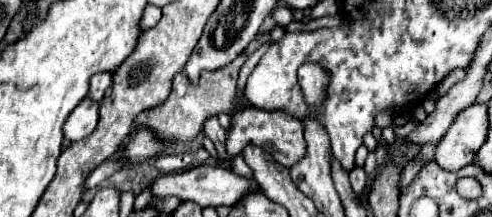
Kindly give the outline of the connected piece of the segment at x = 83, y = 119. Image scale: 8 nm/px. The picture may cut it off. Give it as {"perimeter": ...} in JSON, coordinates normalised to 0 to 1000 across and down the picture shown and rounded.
{"perimeter":[[[177,447],[165,456],[165,475],[144,512],[136,567],[128,576],[132,641],[140,650],[173,641],[197,585],[197,539],[201,539],[201,465]]]}

